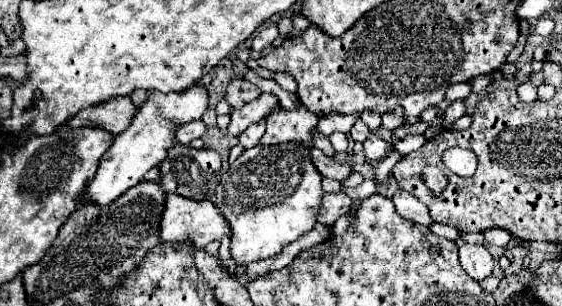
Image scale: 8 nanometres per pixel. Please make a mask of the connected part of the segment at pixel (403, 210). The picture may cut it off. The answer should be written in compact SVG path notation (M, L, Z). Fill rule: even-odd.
M397 191L395 197L393 197L393 203L395 203L397 213L401 217L411 219L411 221L415 221L419 225L425 225L425 227L429 227L433 223L431 215L427 213L427 207L419 199L415 199L413 195L409 195L405 191Z

